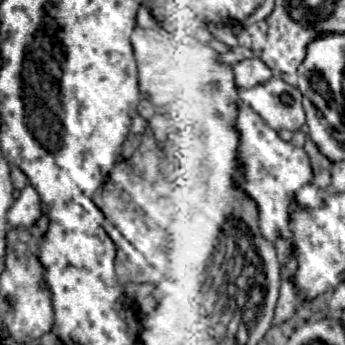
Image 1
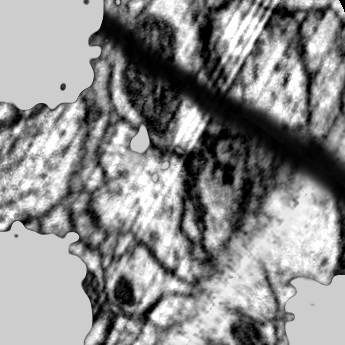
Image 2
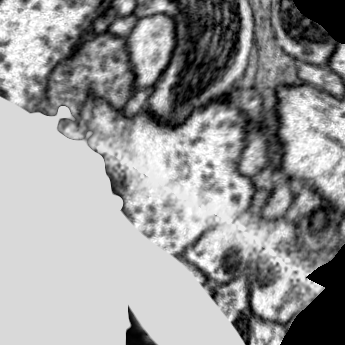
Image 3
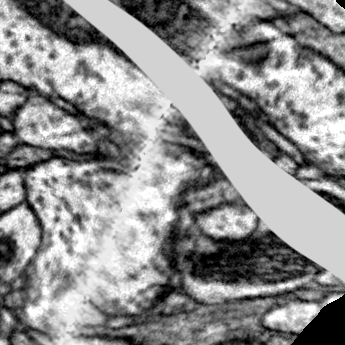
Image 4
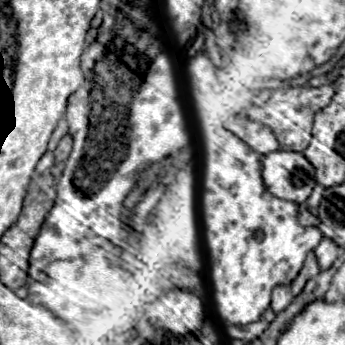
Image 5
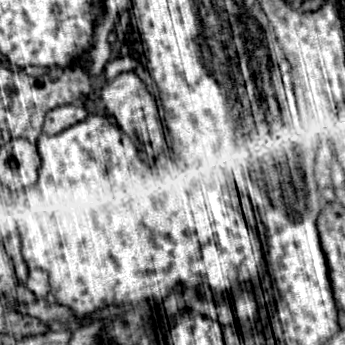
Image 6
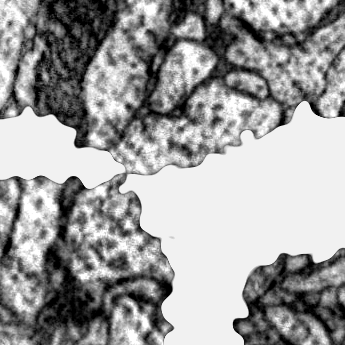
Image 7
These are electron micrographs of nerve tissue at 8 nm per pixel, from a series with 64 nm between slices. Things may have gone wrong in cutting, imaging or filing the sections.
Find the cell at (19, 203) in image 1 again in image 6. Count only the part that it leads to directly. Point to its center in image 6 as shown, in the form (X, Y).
(323, 162)

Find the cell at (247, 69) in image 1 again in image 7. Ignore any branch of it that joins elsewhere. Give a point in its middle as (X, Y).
(249, 82)

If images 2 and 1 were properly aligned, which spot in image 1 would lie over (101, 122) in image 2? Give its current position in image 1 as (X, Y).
(293, 256)

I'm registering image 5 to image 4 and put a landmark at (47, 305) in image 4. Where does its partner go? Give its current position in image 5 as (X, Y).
(284, 241)

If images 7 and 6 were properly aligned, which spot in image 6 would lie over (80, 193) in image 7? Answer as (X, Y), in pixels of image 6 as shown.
(254, 225)

